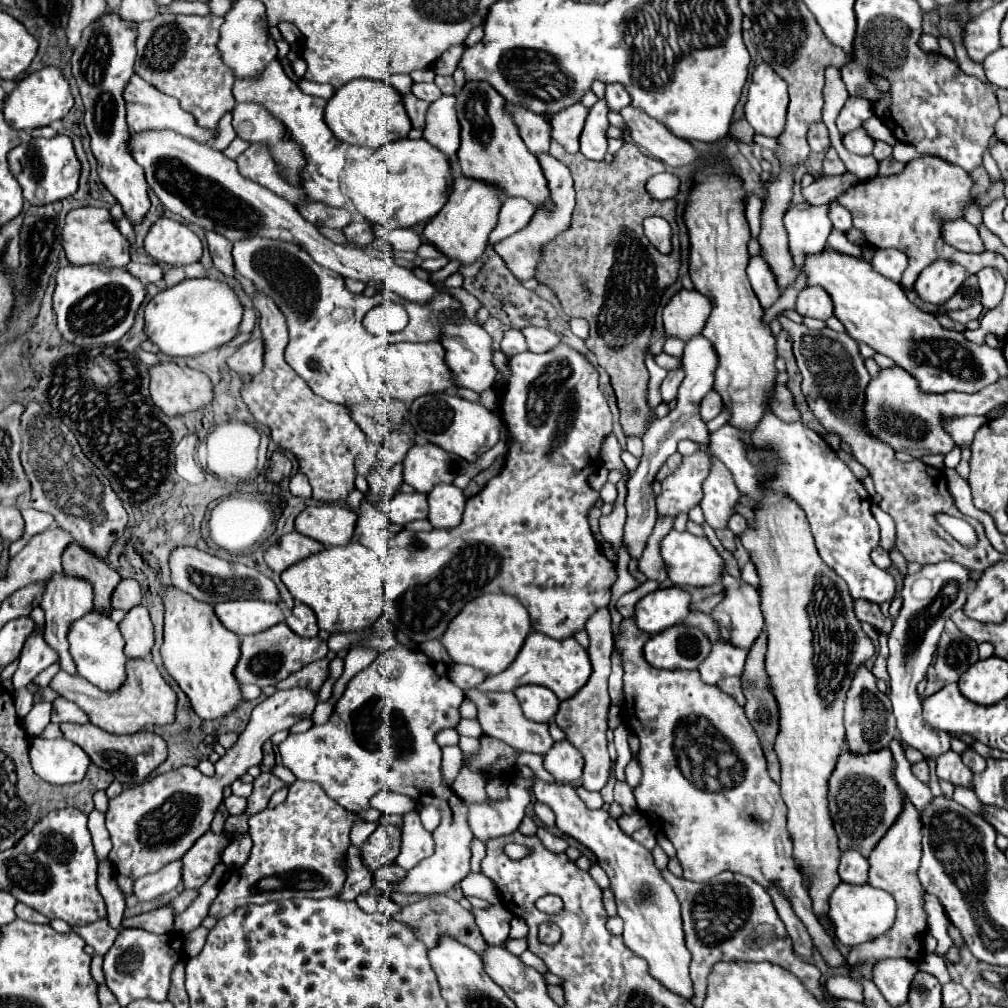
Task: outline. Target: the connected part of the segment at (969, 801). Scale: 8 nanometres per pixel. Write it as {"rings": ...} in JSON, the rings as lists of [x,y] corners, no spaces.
{"rings":[[[955,788],[955,794],[953,794],[953,800],[955,802],[959,802],[961,806],[965,806],[965,808],[969,808],[969,810],[973,810],[975,814],[983,814],[985,812],[985,804],[977,798],[977,794],[973,792],[973,790],[967,790],[967,788]]]}

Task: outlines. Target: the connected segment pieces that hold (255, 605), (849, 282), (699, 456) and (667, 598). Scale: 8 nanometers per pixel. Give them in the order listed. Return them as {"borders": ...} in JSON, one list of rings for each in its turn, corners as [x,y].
{"borders":[[[[237,600],[215,604],[215,614],[227,630],[239,636],[257,634],[285,620],[279,604],[269,604],[261,600]]],[[[825,250],[825,252],[821,252],[821,256],[809,256],[803,272],[809,278],[807,280],[809,286],[819,284],[829,292],[829,296],[835,304],[835,316],[843,322],[847,332],[857,342],[865,342],[875,352],[885,354],[891,360],[895,360],[895,364],[899,368],[909,372],[913,378],[917,378],[919,388],[923,392],[933,392],[933,394],[967,392],[967,394],[975,394],[981,388],[987,388],[987,386],[999,382],[1001,378],[1005,378],[1005,356],[1003,356],[1001,350],[991,348],[987,344],[973,344],[963,334],[943,328],[935,314],[923,312],[915,304],[911,304],[899,284],[895,284],[893,280],[887,280],[885,276],[873,272],[873,268],[869,268],[869,262],[865,262],[863,258],[855,258],[855,256],[839,254],[839,252],[833,252],[833,250]]],[[[695,452],[685,456],[681,468],[663,480],[663,492],[657,496],[657,512],[661,516],[677,516],[689,512],[701,502],[701,484],[709,474],[709,456],[705,452]]],[[[663,588],[635,604],[635,622],[647,634],[657,634],[689,614],[689,594],[681,588]]]]}

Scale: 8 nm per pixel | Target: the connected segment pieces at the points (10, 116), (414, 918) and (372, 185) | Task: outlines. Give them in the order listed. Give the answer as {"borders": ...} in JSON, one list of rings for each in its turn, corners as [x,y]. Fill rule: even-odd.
{"borders":[[[[45,66],[29,76],[25,76],[19,82],[19,86],[7,96],[5,106],[3,106],[3,114],[5,114],[5,122],[11,124],[13,128],[31,132],[33,128],[47,126],[47,124],[67,116],[67,112],[73,108],[73,104],[75,104],[75,100],[73,100],[69,80],[63,74],[63,70],[57,66]]],[[[433,894],[433,896],[425,896],[423,900],[415,902],[415,904],[409,904],[405,908],[401,908],[399,914],[395,914],[395,920],[407,924],[407,926],[413,926],[415,928],[415,934],[419,940],[423,940],[423,944],[427,948],[435,948],[439,942],[441,942],[441,936],[451,936],[453,940],[459,940],[461,944],[467,944],[473,952],[477,952],[479,956],[485,952],[487,948],[487,942],[483,940],[477,924],[475,924],[475,918],[471,912],[467,912],[465,908],[461,908],[459,902],[455,902],[453,898],[445,896],[445,894]]],[[[397,140],[375,150],[371,158],[351,164],[341,174],[341,184],[355,210],[371,224],[381,224],[389,230],[409,228],[431,220],[447,202],[453,182],[453,168],[443,152],[421,140]]]]}

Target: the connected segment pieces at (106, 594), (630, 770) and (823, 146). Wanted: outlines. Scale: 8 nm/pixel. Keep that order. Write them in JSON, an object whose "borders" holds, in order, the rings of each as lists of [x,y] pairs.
{"borders":[[[[75,542],[69,544],[63,552],[63,574],[65,576],[77,576],[93,584],[93,602],[95,602],[95,612],[109,616],[113,606],[111,606],[111,596],[117,584],[121,582],[121,576],[117,570],[113,570],[105,560],[97,560],[95,556],[89,556],[83,548],[79,548]]],[[[633,754],[629,766],[625,768],[625,776],[627,776],[627,784],[631,788],[635,788],[639,784],[639,780],[641,780],[641,764],[639,764],[639,756],[637,754]]],[[[823,122],[811,124],[807,132],[807,142],[813,152],[825,152],[829,148],[829,132]]]]}

